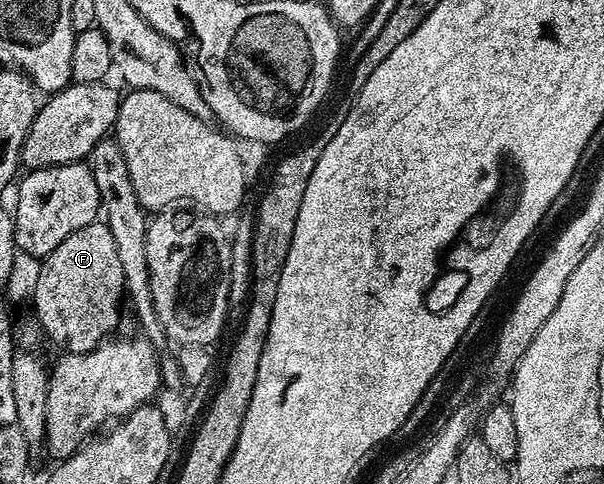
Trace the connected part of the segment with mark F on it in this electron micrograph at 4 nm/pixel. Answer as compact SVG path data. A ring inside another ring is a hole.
M94 222L67 234L51 254L41 261L37 272L37 281L33 284L33 308L37 311L37 320L41 328L65 352L89 352L110 339L118 331L117 323L121 320L121 300L126 299L123 265L119 262L119 250L111 230L103 222Z

